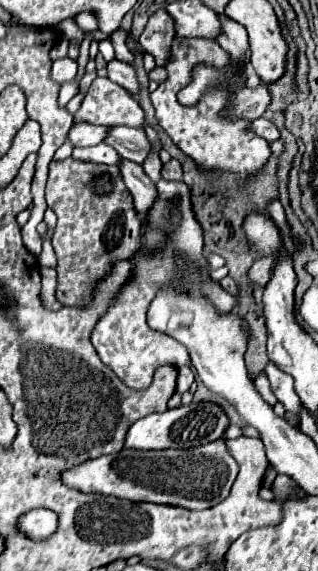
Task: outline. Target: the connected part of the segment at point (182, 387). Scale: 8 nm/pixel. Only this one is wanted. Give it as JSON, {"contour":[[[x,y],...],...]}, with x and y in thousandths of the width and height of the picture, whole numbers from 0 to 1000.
{"contour":[[[579,641],[560,648],[553,685],[579,688],[594,683],[613,665],[613,657],[594,641]]]}

